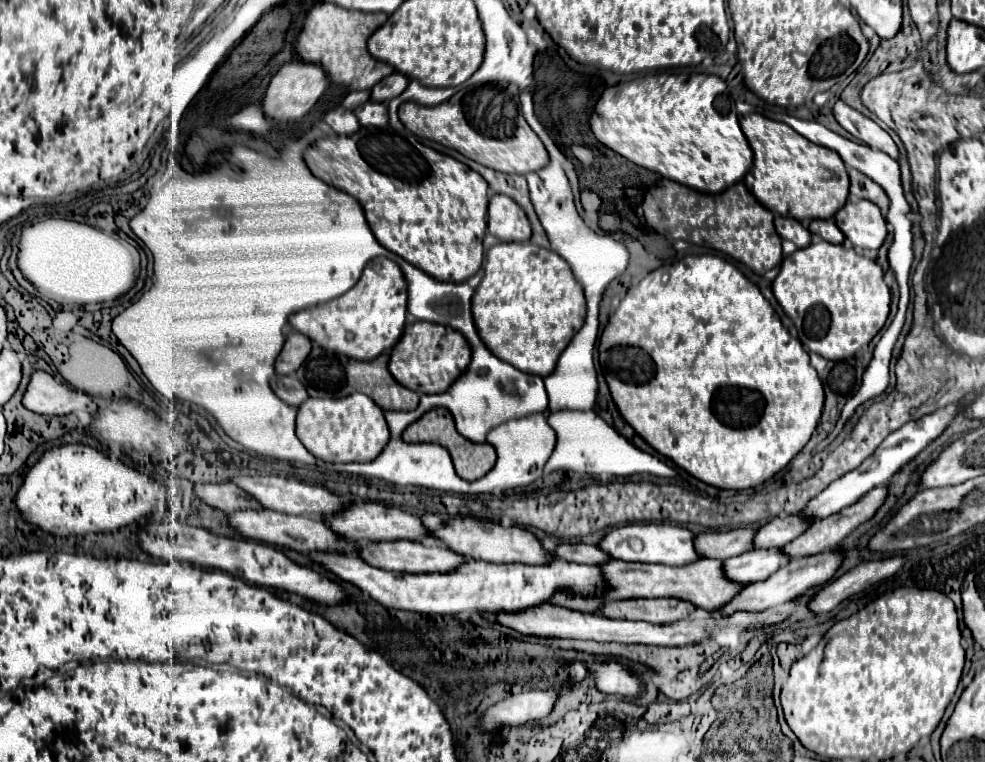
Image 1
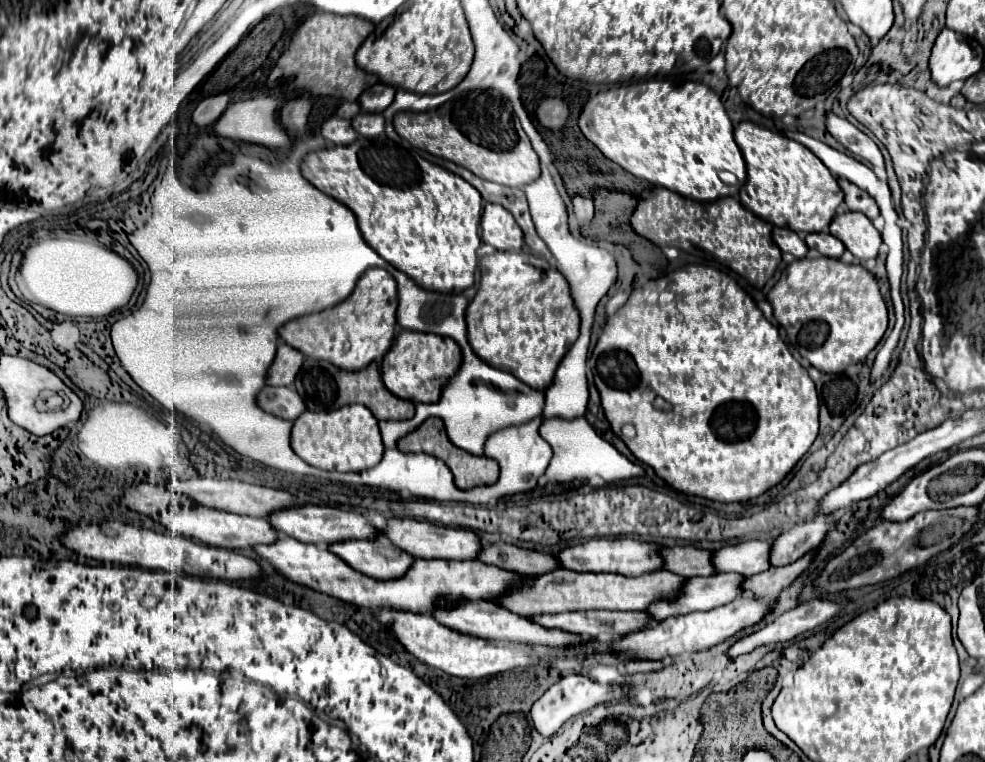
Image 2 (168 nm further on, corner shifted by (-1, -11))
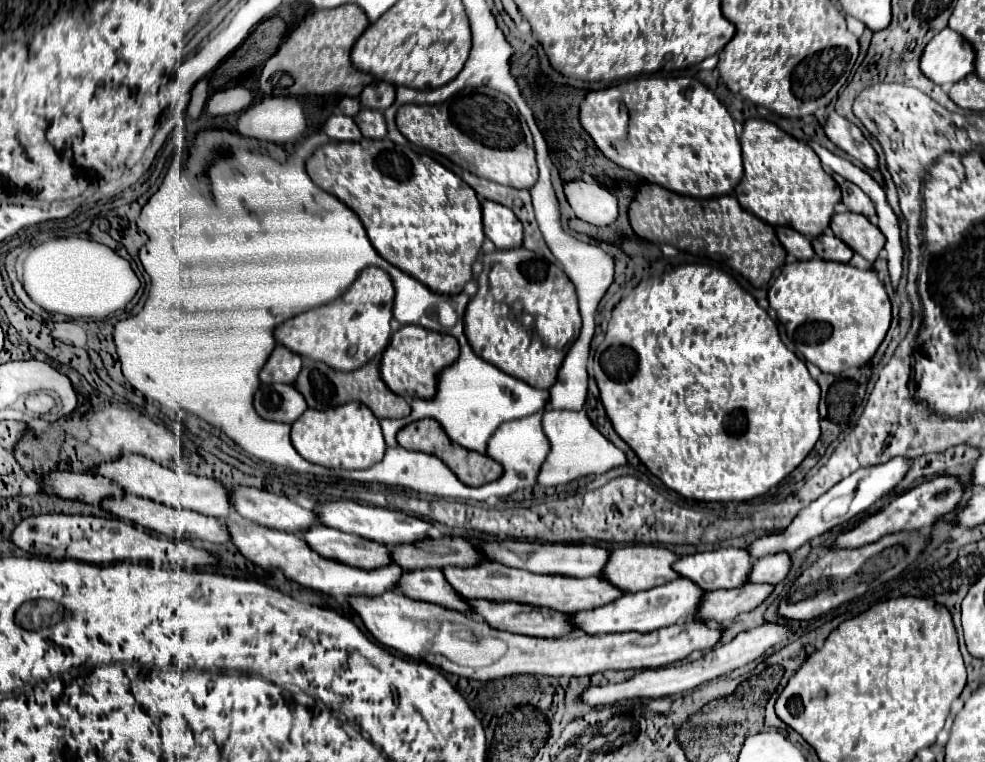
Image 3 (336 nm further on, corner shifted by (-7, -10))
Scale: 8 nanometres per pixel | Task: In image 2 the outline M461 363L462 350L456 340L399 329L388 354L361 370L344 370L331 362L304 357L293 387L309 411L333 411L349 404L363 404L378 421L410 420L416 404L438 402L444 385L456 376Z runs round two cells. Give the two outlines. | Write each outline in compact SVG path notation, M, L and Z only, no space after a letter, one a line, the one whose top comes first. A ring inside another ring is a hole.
M397 330L395 341L381 360L383 384L394 396L419 403L435 403L449 379L456 376L462 363L462 350L456 340L438 334Z
M304 357L293 387L301 395L309 411L333 411L349 404L363 404L378 421L410 420L416 412L416 405L413 401L402 400L389 392L383 384L381 365L381 360L378 360L361 370L349 371L334 366L331 362Z

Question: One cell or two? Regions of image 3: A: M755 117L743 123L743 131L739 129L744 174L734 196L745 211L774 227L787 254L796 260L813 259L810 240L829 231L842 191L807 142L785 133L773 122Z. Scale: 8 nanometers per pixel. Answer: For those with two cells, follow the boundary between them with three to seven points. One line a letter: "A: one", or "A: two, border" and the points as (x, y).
A: two, border (774, 228), (778, 225), (790, 226), (810, 239)

